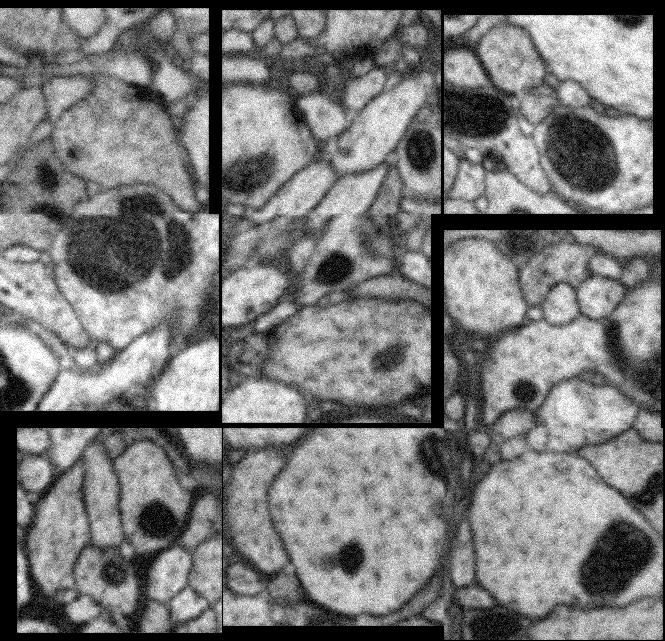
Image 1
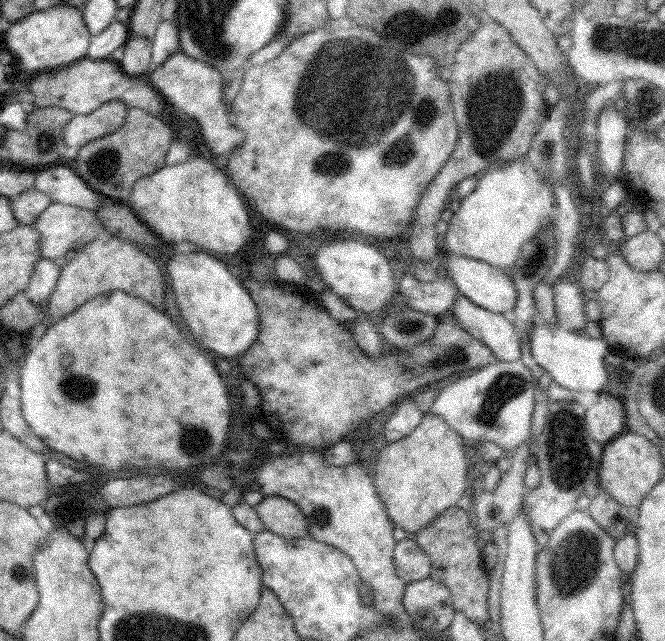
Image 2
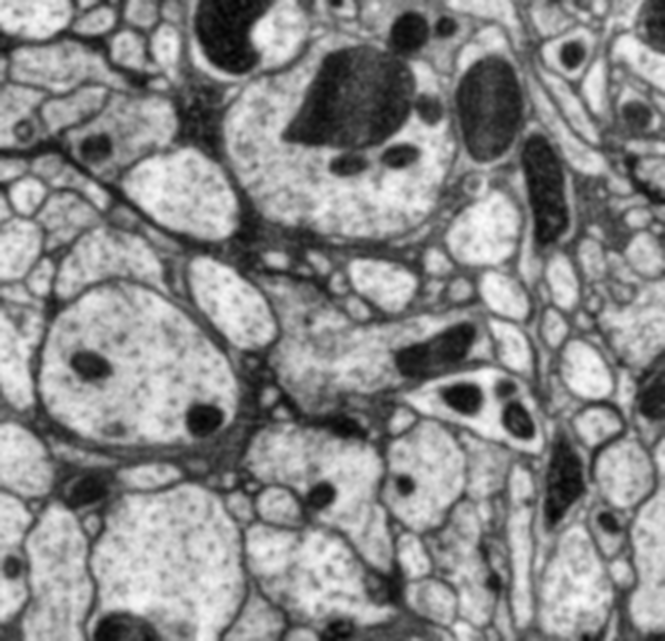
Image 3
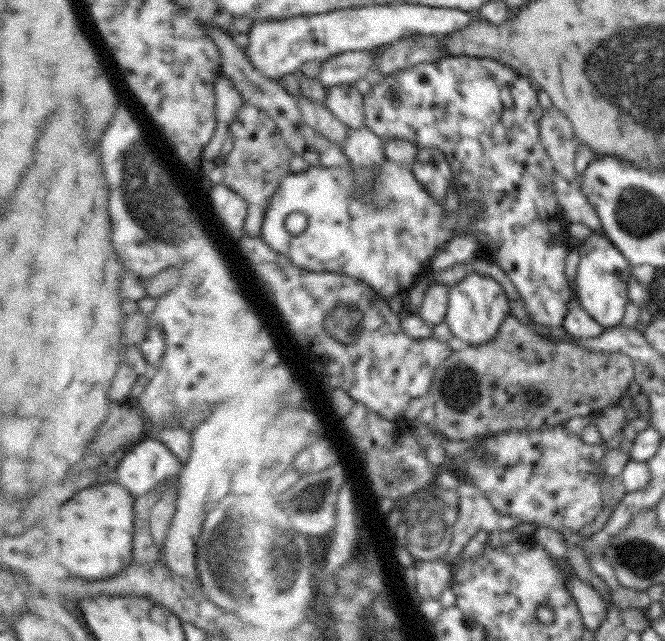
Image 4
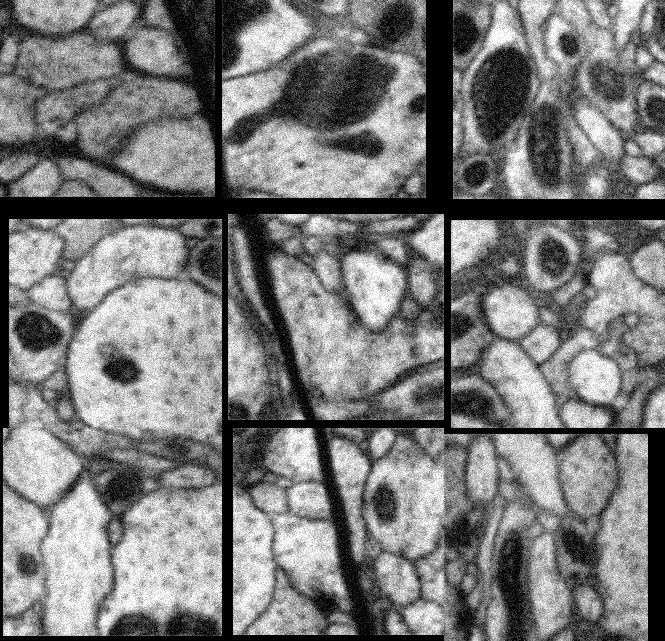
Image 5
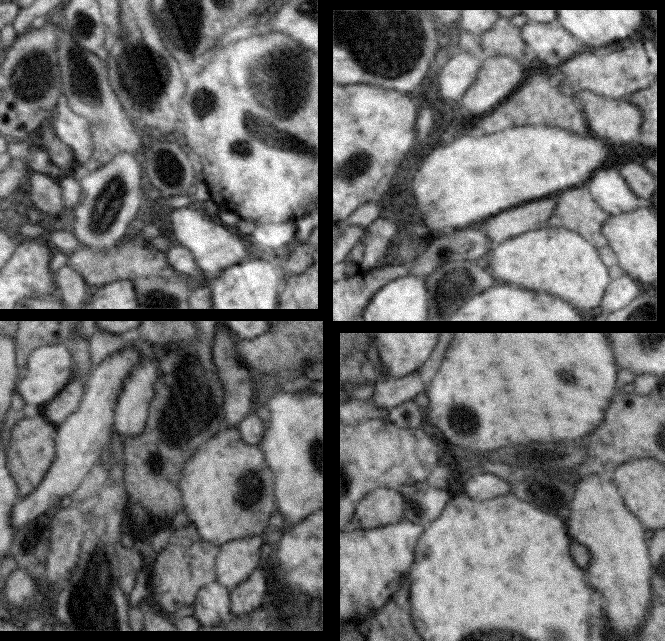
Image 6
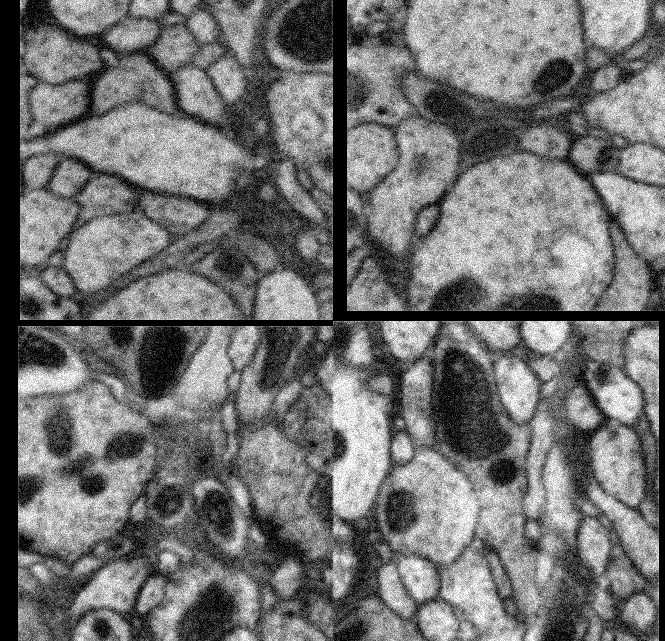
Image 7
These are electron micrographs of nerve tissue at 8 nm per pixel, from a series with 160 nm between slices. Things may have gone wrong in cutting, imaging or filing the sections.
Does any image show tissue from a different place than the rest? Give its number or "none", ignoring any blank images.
4

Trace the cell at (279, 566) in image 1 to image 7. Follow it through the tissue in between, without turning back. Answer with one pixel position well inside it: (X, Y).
(106, 249)

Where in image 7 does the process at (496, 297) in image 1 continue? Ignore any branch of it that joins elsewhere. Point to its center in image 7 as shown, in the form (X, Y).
(428, 508)

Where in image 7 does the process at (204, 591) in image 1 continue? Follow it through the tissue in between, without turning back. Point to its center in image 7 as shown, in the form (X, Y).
(104, 195)

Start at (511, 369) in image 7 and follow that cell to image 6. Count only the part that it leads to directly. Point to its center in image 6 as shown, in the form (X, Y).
(131, 406)

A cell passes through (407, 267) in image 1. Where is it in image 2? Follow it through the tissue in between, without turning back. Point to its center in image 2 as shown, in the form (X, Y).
(407, 418)

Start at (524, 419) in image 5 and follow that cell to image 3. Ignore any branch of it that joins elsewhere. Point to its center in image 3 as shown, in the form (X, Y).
(515, 351)

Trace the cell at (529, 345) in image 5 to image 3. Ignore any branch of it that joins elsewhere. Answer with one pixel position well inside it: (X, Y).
(556, 328)

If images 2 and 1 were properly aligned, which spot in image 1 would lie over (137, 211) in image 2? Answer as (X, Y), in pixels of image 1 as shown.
(201, 480)

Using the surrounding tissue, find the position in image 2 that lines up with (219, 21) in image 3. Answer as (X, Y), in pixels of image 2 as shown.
(221, 19)

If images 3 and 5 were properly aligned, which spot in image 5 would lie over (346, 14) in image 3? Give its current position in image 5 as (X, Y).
(312, 14)

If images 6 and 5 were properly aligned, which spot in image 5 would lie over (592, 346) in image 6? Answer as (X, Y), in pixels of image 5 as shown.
(94, 336)

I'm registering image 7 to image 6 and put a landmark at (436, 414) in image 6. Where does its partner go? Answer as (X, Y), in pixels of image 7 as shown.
(581, 72)

